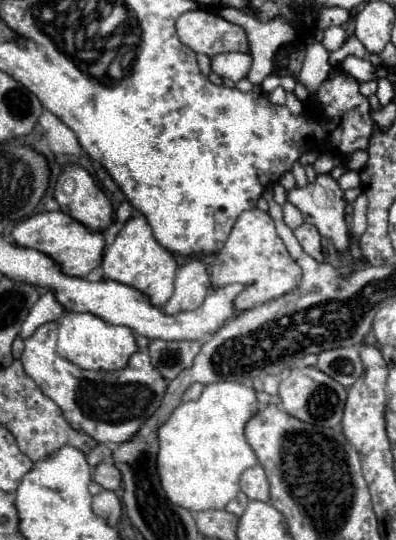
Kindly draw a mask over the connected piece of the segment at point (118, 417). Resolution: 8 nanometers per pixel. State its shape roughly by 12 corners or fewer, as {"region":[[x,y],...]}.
{"region":[[57,322],[25,340],[27,376],[101,444],[131,440],[167,382],[149,354],[119,372],[57,354]]}

